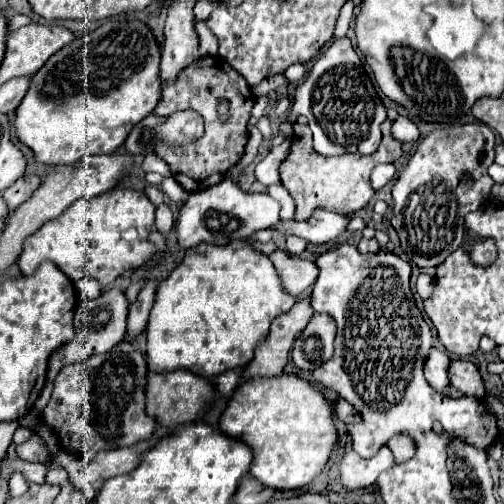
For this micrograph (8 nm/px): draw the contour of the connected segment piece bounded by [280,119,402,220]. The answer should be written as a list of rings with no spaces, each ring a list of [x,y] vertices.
[[[386,119],[382,125],[382,144],[378,152],[364,156],[364,154],[342,154],[342,156],[332,156],[324,158],[312,148],[312,132],[308,124],[294,124],[294,142],[290,148],[290,156],[284,160],[280,168],[280,178],[286,190],[292,194],[296,202],[296,220],[308,220],[312,216],[312,210],[322,208],[322,210],[332,210],[338,214],[350,216],[352,212],[364,208],[376,190],[370,184],[370,174],[376,164],[380,162],[398,162],[402,158],[402,142],[392,136],[392,120]]]

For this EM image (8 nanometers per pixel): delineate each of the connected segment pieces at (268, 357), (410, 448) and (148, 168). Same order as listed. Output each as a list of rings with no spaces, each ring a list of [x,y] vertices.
[[[310,296],[298,300],[286,314],[278,316],[272,324],[270,340],[256,348],[254,360],[246,366],[244,376],[248,378],[248,376],[282,374],[294,338],[306,328],[312,316],[314,316],[314,308],[310,304]]]
[[[394,436],[392,440],[388,440],[388,446],[394,454],[396,464],[404,464],[414,456],[414,442],[408,436]]]
[[[156,154],[146,156],[144,162],[142,162],[142,168],[144,168],[144,172],[158,172],[162,176],[170,176],[172,174],[170,168],[168,168],[168,164],[162,158],[158,158]]]

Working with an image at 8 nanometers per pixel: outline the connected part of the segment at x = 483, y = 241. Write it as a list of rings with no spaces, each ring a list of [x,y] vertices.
[[[468,232],[464,234],[464,246],[470,250],[470,260],[482,268],[494,264],[498,248],[494,238],[480,238],[480,236],[470,236]]]

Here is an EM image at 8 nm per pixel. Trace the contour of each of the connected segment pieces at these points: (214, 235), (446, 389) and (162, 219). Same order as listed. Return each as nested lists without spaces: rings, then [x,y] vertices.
[[[222,180],[202,192],[192,192],[190,200],[180,208],[176,220],[176,236],[182,248],[200,242],[228,244],[236,238],[250,238],[262,228],[272,228],[280,220],[280,204],[264,192],[244,192],[236,182]]]
[[[432,348],[424,364],[424,374],[426,374],[426,380],[434,386],[434,390],[444,396],[448,396],[452,390],[450,378],[448,378],[448,366],[450,366],[450,356],[444,350]]]
[[[161,204],[156,208],[156,228],[160,234],[168,236],[174,226],[174,214],[167,204]]]

